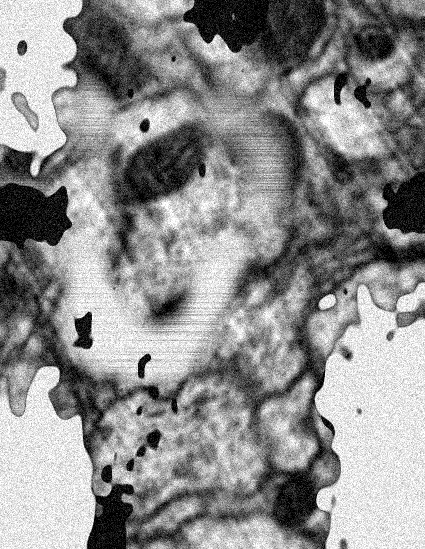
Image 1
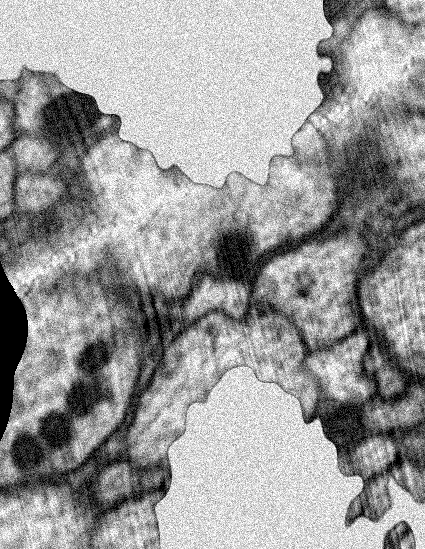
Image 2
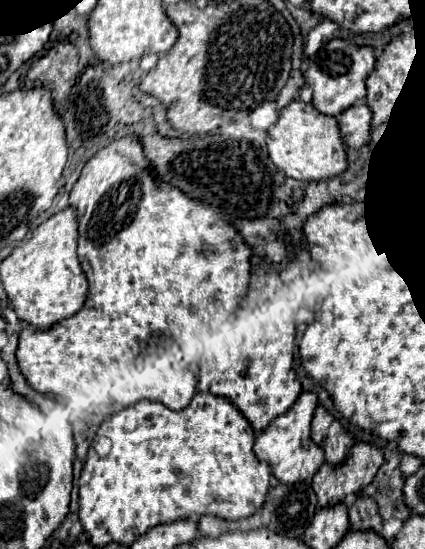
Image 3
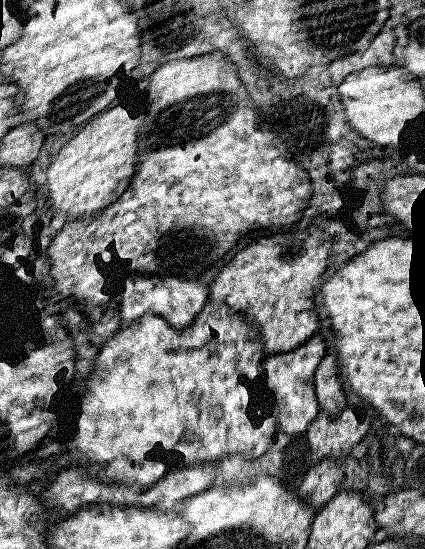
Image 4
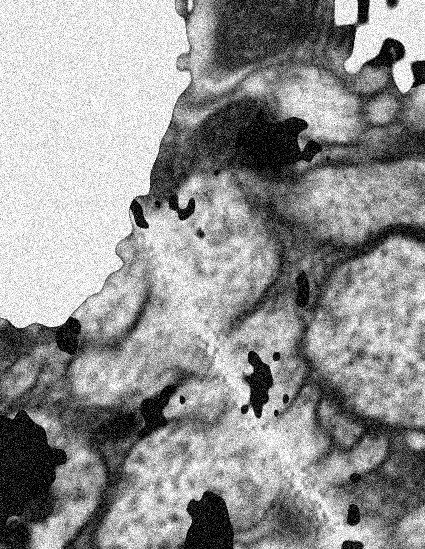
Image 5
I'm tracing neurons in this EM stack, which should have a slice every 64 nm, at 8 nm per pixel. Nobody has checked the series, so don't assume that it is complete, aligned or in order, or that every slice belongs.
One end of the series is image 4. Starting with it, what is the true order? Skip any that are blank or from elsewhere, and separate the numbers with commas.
4, 1, 3, 2, 5

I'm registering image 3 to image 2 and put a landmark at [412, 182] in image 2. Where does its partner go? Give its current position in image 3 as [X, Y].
[319, 260]

